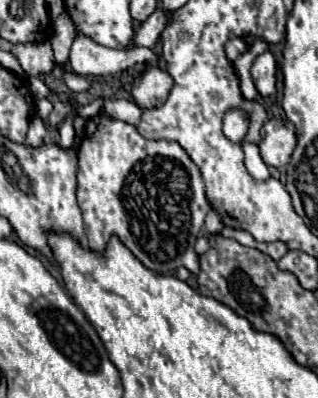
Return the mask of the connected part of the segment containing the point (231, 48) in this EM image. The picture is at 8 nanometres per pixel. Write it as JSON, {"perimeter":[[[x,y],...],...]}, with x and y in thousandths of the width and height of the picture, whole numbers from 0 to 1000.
{"perimeter":[[[726,95],[726,101],[708,111],[708,141],[714,141],[726,156],[745,151],[745,141],[758,141],[770,126],[777,126],[777,111],[770,111],[770,101],[758,101],[758,95]]]}

